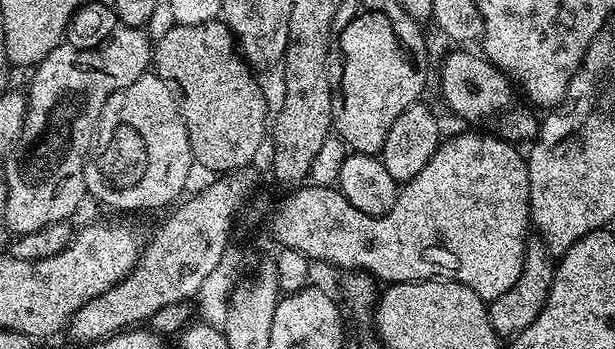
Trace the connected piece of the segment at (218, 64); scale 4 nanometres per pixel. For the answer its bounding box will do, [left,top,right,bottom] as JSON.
[152,18,271,173]

